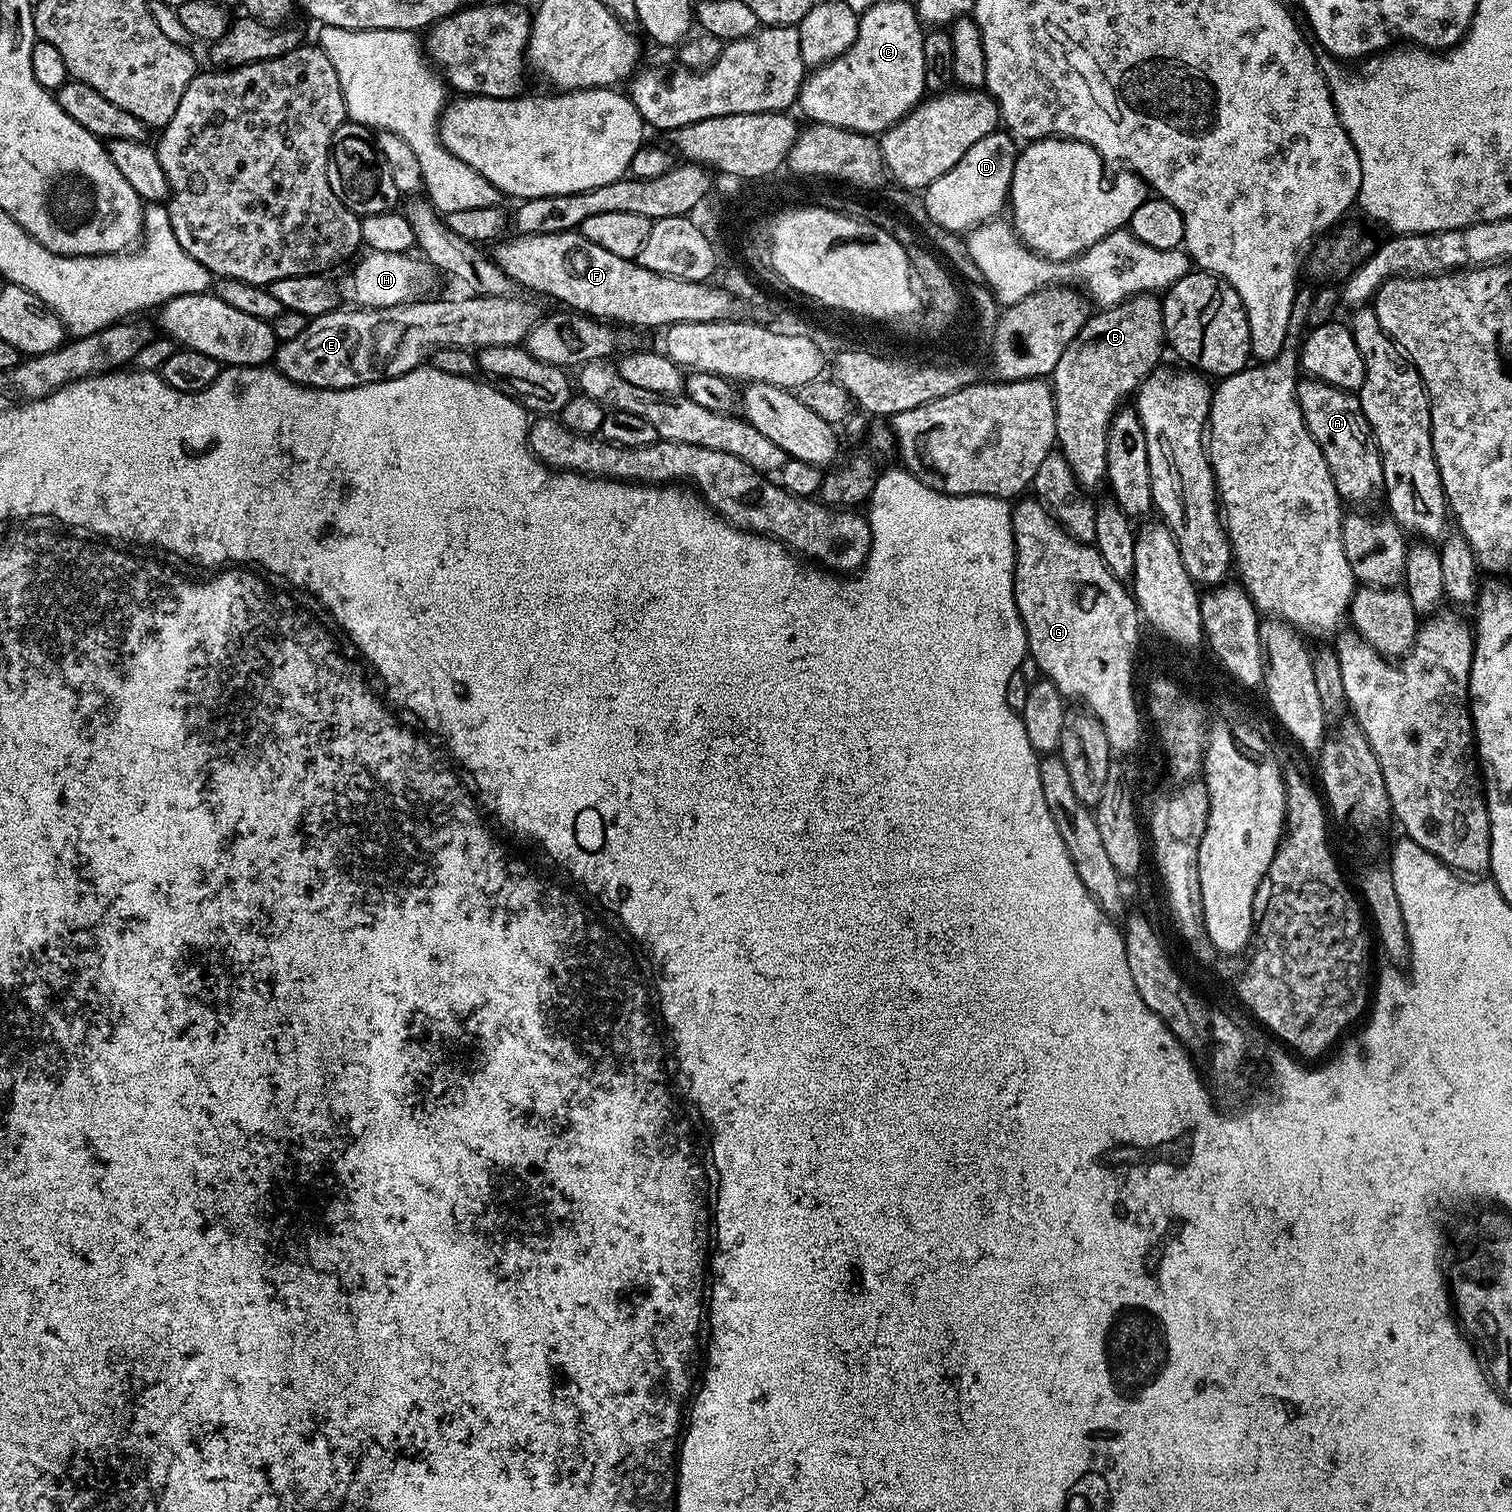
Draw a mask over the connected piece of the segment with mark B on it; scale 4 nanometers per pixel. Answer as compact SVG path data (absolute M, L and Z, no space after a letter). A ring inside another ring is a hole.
M1156 294L1132 296L1120 304L1105 307L1104 312L1093 311L1088 321L1078 330L1074 342L1062 350L1058 366L1054 366L1050 377L1052 397L1056 403L1056 444L1060 455L1064 456L1074 470L1074 478L1081 488L1091 490L1105 483L1108 475L1106 466L1106 434L1112 415L1124 400L1133 395L1140 383L1161 363L1160 355L1166 352L1164 334L1164 305Z

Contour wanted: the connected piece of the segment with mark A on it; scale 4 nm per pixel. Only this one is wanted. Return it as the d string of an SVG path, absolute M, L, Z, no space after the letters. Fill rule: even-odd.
M1304 378L1296 385L1296 401L1302 410L1306 430L1310 430L1326 458L1326 466L1330 466L1341 501L1349 505L1364 504L1376 495L1379 497L1384 487L1380 448L1372 436L1372 427L1362 410L1359 395L1321 380Z

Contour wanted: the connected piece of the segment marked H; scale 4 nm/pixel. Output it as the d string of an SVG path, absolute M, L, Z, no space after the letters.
M369 251L340 282L340 294L348 300L347 303L357 307L389 308L394 305L415 303L423 299L434 286L436 270L432 265L418 256L407 253L384 254L381 251Z

